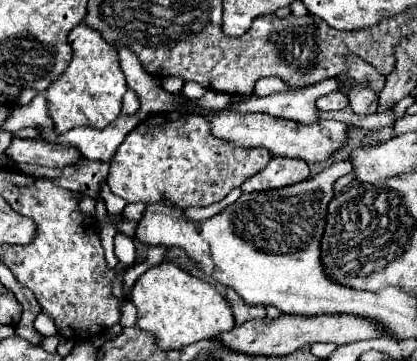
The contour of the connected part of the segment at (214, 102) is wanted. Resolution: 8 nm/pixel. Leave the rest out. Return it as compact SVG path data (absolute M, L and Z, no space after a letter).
M207 91L201 99L193 101L195 105L201 107L209 107L209 109L225 109L231 105L231 95L223 95L223 93L215 93L215 91Z

